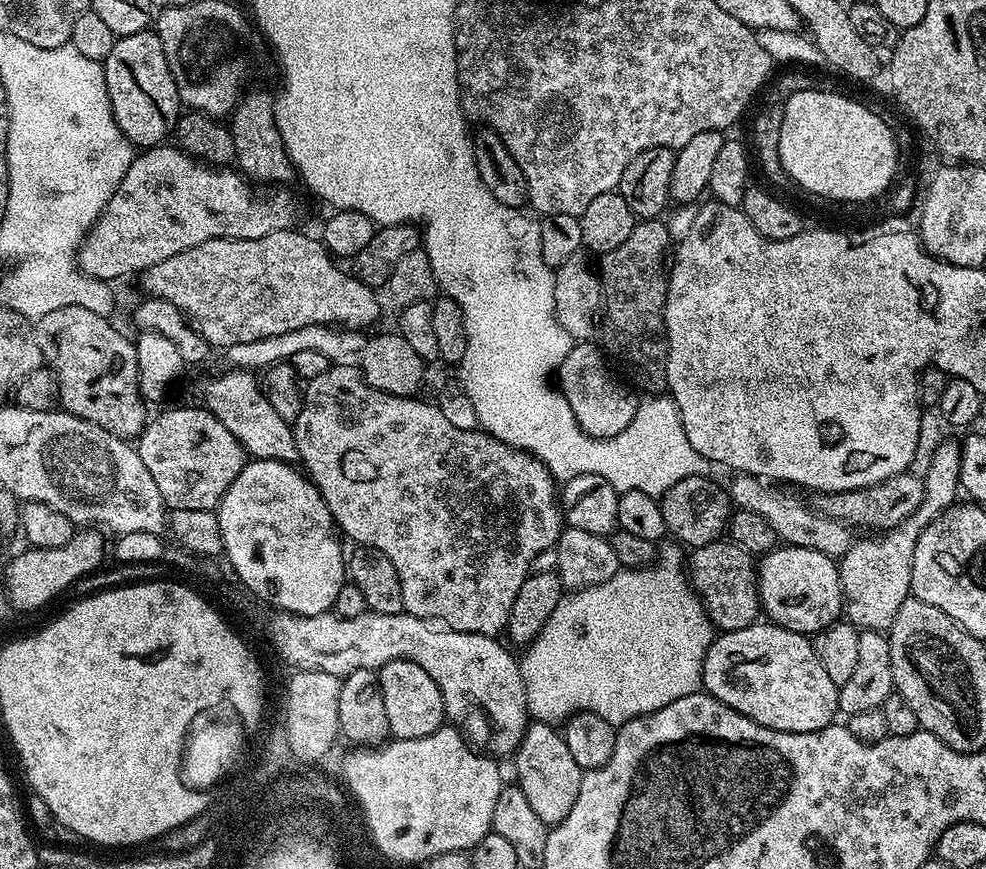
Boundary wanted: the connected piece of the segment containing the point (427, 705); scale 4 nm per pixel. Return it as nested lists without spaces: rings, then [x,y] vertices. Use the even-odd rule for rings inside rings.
[[[396,660],[386,662],[378,670],[380,677],[380,689],[382,690],[382,702],[386,705],[386,722],[388,731],[395,739],[413,740],[414,738],[426,738],[426,734],[434,734],[439,728],[445,727],[444,702],[442,691],[435,685],[434,679],[426,674],[422,667],[414,662]]]

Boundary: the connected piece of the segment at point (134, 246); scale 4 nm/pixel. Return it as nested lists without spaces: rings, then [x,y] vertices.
[[[157,146],[154,148],[145,148],[139,154],[133,155],[132,164],[126,170],[122,182],[118,186],[116,193],[110,198],[110,202],[105,204],[104,211],[100,213],[96,223],[89,230],[88,235],[84,238],[84,243],[80,246],[78,253],[78,267],[86,276],[93,276],[96,280],[105,282],[117,282],[123,276],[128,276],[131,272],[143,274],[150,266],[158,266],[158,262],[166,262],[174,254],[182,254],[182,250],[190,250],[202,242],[211,240],[257,240],[271,232],[286,230],[287,228],[295,229],[297,227],[296,219],[299,218],[300,212],[296,209],[296,200],[287,192],[284,186],[268,186],[264,193],[259,196],[255,192],[253,185],[239,171],[233,170],[228,166],[213,166],[203,163],[189,156],[188,153],[180,149],[179,146]]]

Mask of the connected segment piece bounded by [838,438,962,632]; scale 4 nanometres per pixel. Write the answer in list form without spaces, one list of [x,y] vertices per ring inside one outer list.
[[[945,438],[934,450],[934,458],[930,461],[930,470],[922,477],[924,482],[924,501],[902,523],[893,528],[881,531],[873,540],[857,539],[848,548],[844,556],[839,557],[840,589],[844,595],[843,615],[847,623],[856,625],[866,632],[884,632],[894,622],[894,614],[898,614],[898,606],[910,598],[912,583],[910,574],[914,566],[914,546],[918,542],[918,534],[934,518],[957,503],[956,492],[961,491],[959,439]]]

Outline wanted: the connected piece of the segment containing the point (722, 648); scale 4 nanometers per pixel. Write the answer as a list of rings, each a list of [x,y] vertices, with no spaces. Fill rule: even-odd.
[[[757,622],[742,630],[720,632],[708,647],[704,659],[703,691],[718,698],[726,706],[738,710],[746,718],[779,732],[813,732],[827,728],[837,719],[840,690],[830,682],[818,654],[814,654],[812,641],[803,632],[791,632],[771,622]]]

